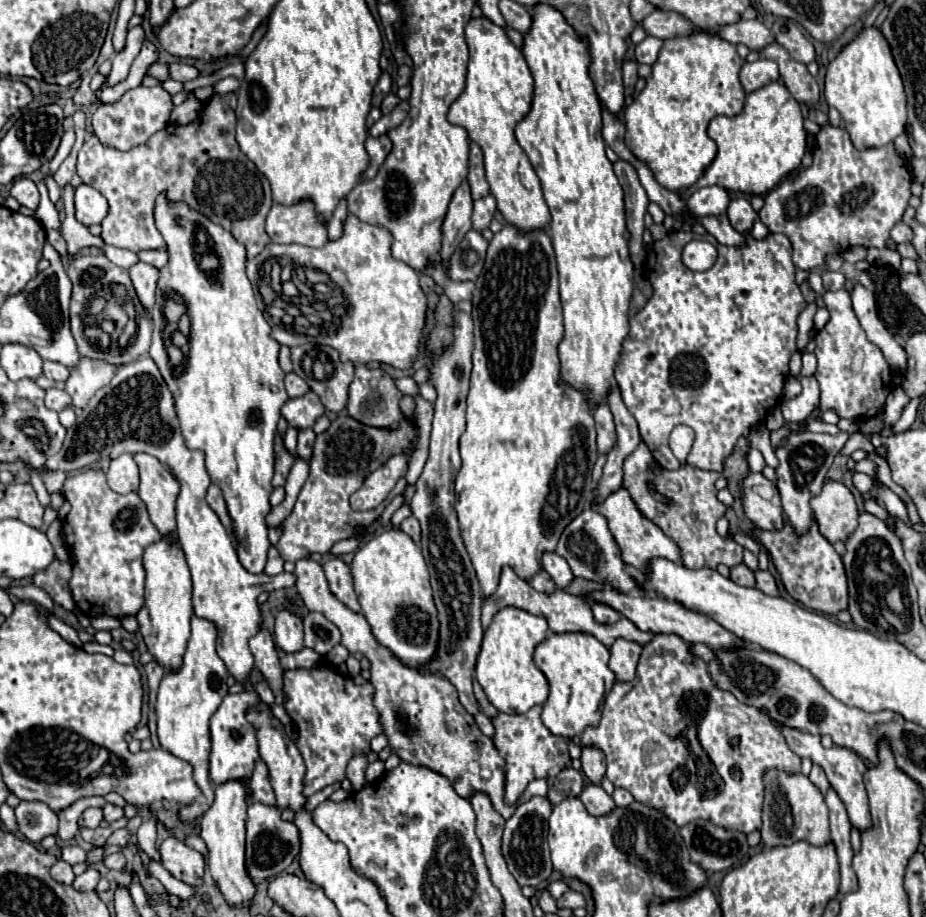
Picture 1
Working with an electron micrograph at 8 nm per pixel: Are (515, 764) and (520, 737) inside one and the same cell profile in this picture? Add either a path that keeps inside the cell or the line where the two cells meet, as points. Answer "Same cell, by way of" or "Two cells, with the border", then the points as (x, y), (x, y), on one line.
Same cell, by way of (529, 754)

